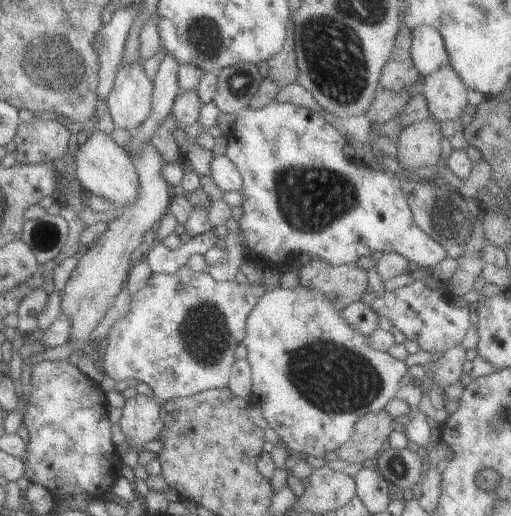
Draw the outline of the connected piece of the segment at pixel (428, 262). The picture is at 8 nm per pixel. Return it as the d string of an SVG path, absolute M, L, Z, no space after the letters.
M276 101L269 102L262 108L241 108L241 110L235 114L235 124L227 133L225 140L227 141L227 146L225 146L224 156L227 156L227 159L237 168L242 179L241 187L238 190L243 199L243 202L241 202L241 210L243 211L243 215L239 218L239 221L237 221L237 230L239 230L239 232L237 232L237 234L228 233L220 243L213 230L209 230L203 234L191 237L190 240L185 242L185 244L181 244L181 246L175 249L167 249L163 244L155 241L148 248L147 254L145 254L145 264L149 266L150 273L173 273L175 270L179 270L179 268L186 265L188 259L192 255L204 255L209 248L216 245L222 245L225 249L225 254L227 254L225 262L205 264L205 267L202 269L206 274L211 276L212 280L215 281L234 280L235 274L237 274L237 271L240 270L239 266L241 266L241 263L244 261L259 260L261 263L271 266L276 259L281 260L285 258L285 256L289 256L289 254L303 254L303 256L309 256L309 259L321 258L321 260L325 260L325 262L329 262L331 265L339 265L355 263L359 258L371 255L373 252L386 252L403 256L405 260L413 261L417 264L417 266L426 267L429 269L432 269L437 263L446 257L446 250L443 249L443 246L437 244L435 240L431 240L425 232L422 232L419 228L415 227L411 217L411 212L406 204L405 196L403 196L403 192L401 192L399 180L395 178L395 175L384 168L371 169L356 160L348 160L343 153L343 146L346 144L344 136L341 136L335 128L331 127L324 120L321 114L308 110L307 108L303 108L300 105Z

